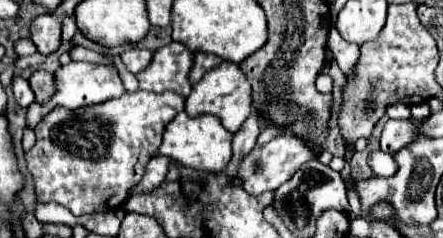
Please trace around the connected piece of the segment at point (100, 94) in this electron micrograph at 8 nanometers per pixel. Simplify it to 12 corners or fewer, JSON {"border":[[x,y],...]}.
{"border":[[68,63],[54,73],[54,95],[32,103],[28,127],[54,107],[80,109],[126,93],[112,67]]}

